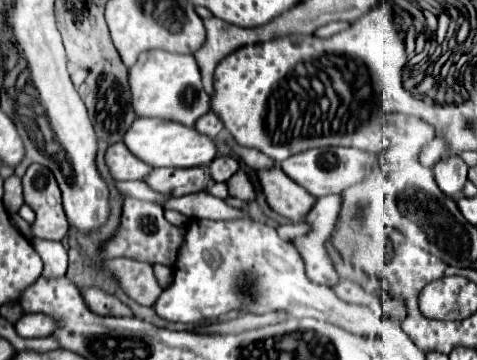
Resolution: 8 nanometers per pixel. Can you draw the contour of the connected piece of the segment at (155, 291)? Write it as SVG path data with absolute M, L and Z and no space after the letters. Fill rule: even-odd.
M113 258L105 262L105 268L119 280L119 286L135 302L143 306L153 306L157 296L163 292L159 286L153 266L133 258Z

